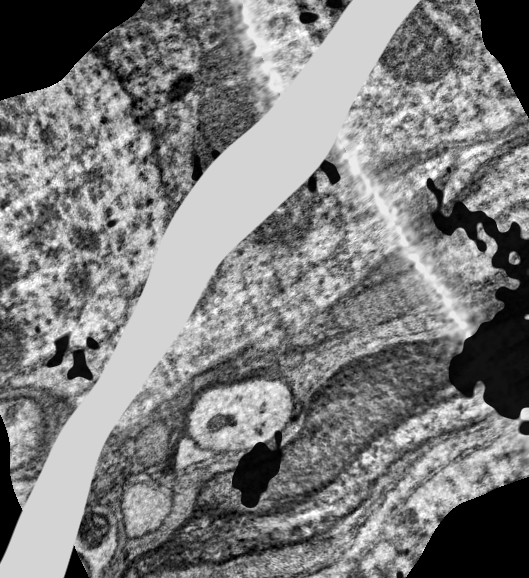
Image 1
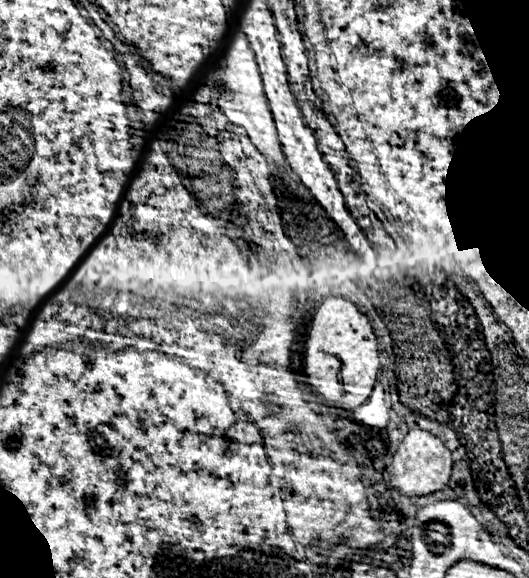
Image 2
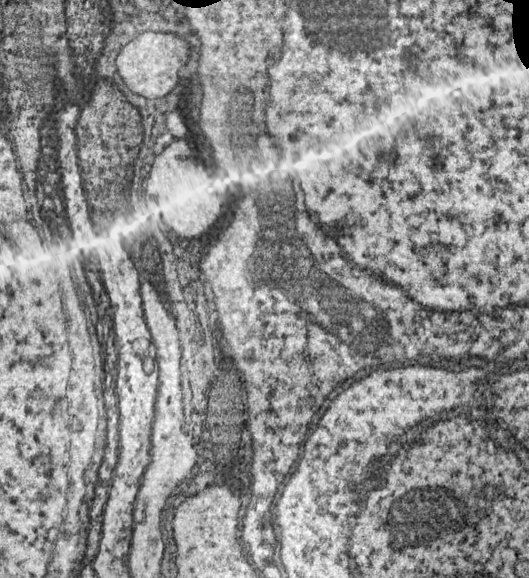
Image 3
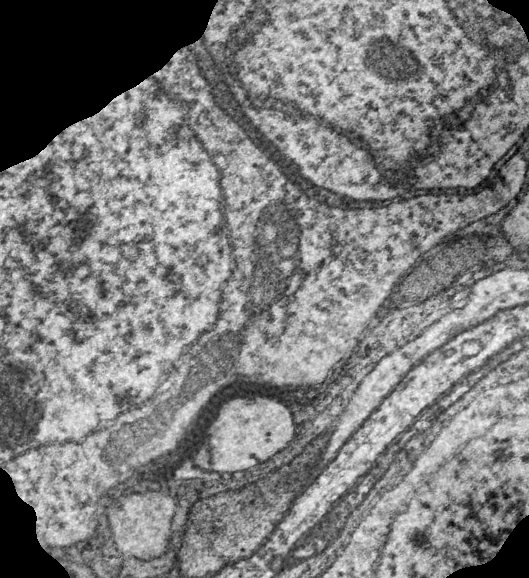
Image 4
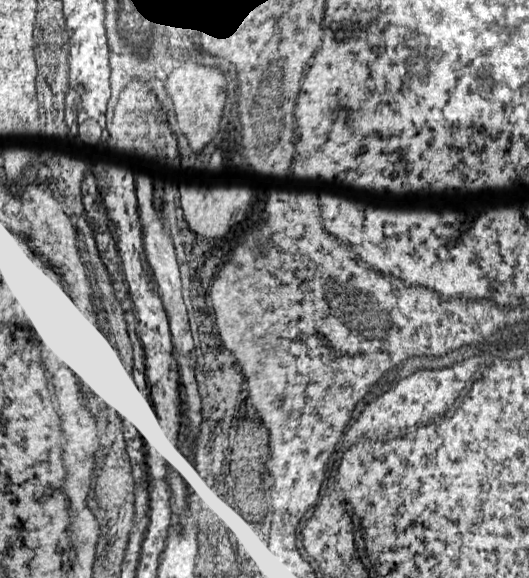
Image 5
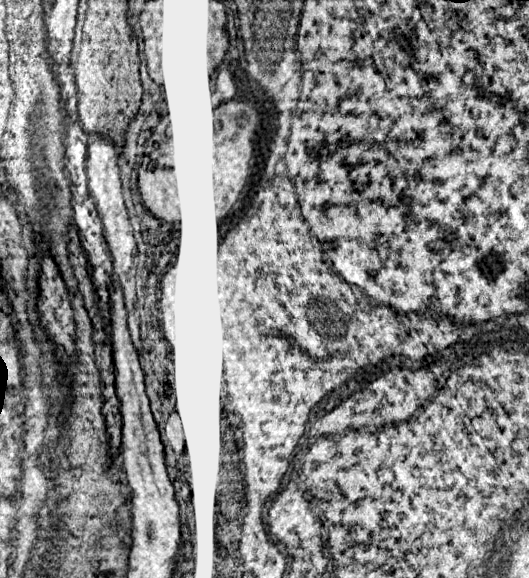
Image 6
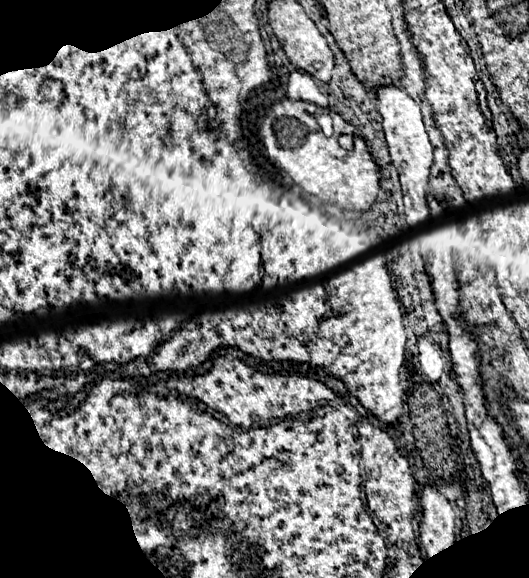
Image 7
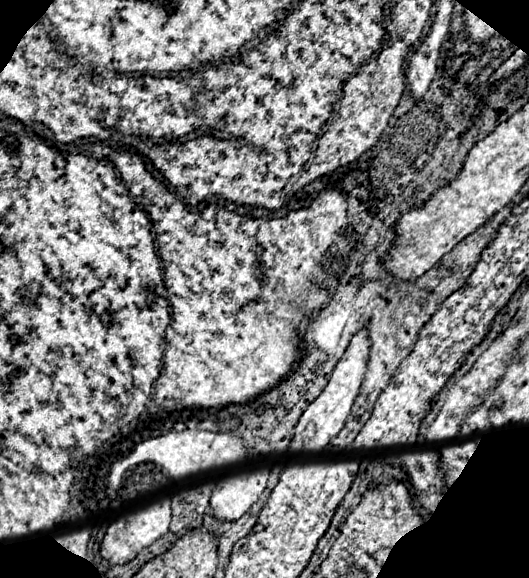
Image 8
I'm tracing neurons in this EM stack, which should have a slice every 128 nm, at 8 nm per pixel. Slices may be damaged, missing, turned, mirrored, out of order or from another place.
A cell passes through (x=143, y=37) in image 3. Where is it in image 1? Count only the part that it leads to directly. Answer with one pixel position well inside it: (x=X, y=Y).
(x=144, y=505)

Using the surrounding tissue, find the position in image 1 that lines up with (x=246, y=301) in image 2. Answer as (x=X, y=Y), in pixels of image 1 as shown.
(x=274, y=324)

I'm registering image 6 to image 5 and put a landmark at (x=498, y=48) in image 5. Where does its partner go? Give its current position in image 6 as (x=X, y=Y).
(x=493, y=18)

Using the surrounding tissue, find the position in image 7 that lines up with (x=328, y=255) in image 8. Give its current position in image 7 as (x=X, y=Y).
(x=384, y=330)

